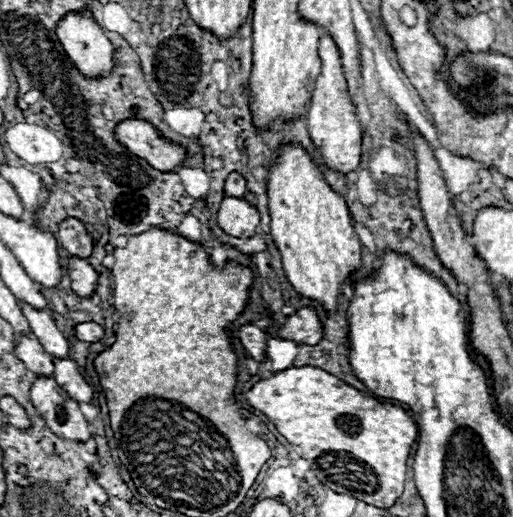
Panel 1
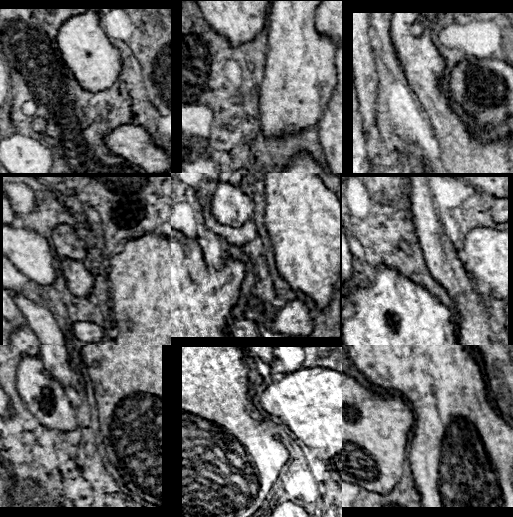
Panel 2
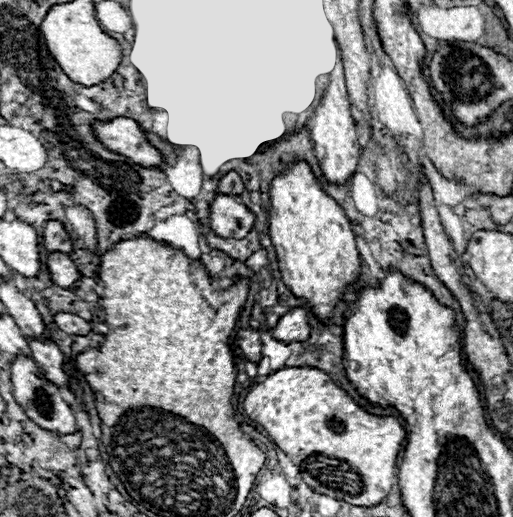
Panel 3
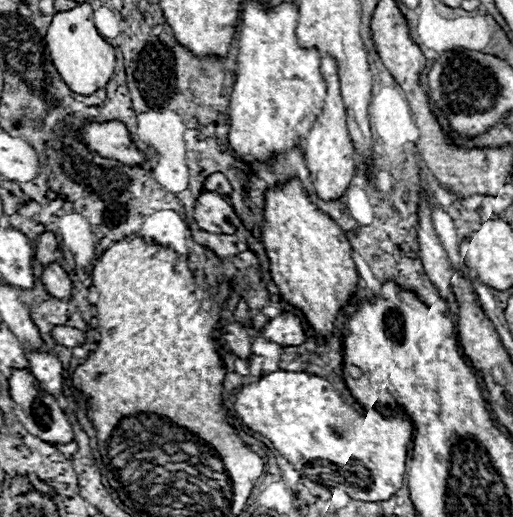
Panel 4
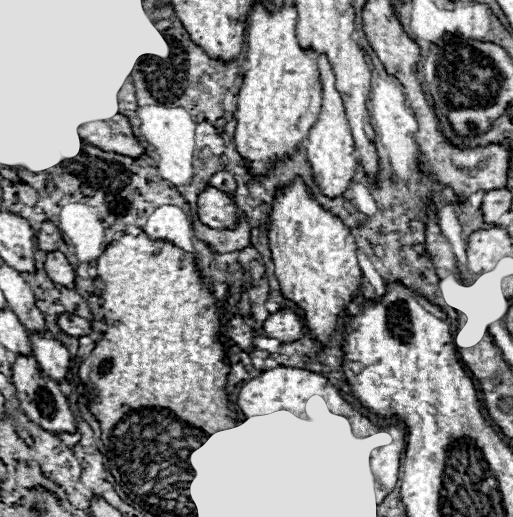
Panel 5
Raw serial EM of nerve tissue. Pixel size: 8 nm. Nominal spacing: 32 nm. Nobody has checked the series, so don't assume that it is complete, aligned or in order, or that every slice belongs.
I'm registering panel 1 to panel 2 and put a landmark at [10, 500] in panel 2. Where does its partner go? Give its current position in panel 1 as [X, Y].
[25, 506]

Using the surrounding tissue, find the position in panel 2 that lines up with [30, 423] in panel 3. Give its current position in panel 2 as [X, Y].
[29, 419]

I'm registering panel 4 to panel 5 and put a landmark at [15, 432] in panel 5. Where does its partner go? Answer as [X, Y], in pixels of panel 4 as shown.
[9, 440]

